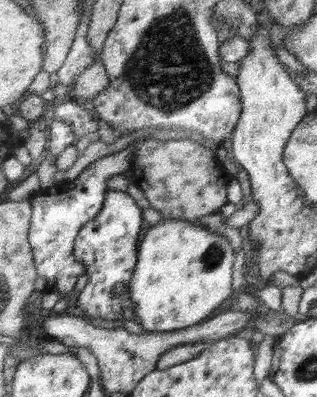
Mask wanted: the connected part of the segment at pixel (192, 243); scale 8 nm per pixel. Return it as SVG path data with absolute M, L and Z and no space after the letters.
M165 218L153 225L141 243L137 267L128 289L131 295L134 321L148 332L173 332L189 328L214 313L224 299L232 295L232 261L234 253L226 237L210 233L203 225L194 225L180 218Z

